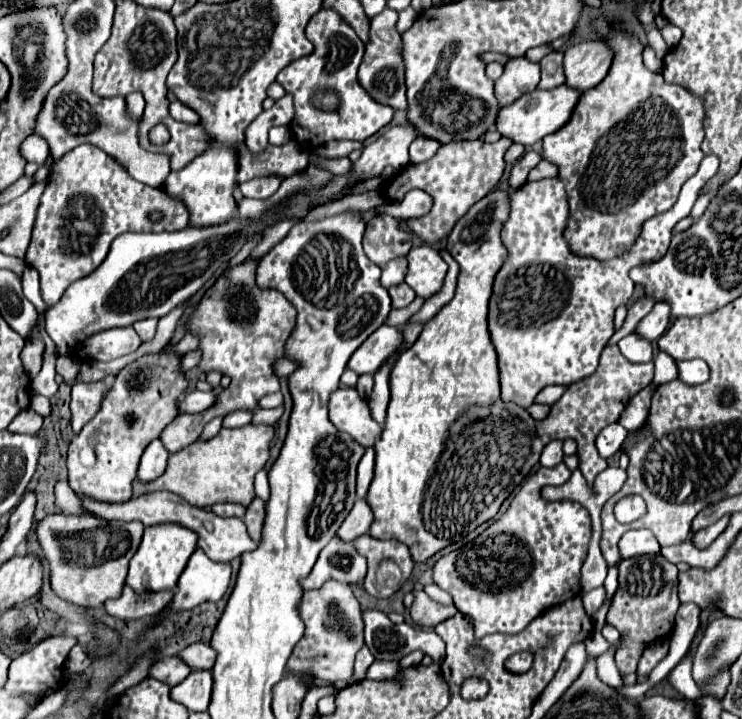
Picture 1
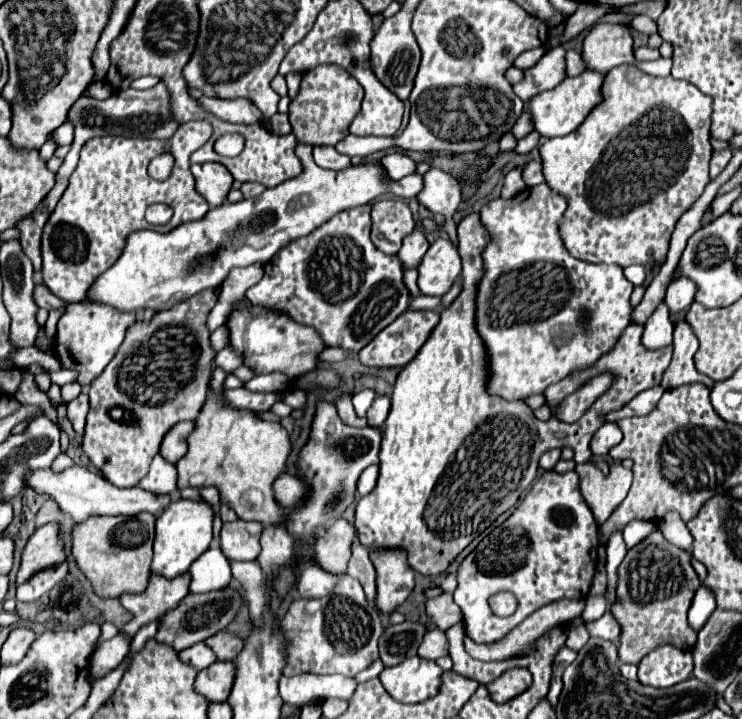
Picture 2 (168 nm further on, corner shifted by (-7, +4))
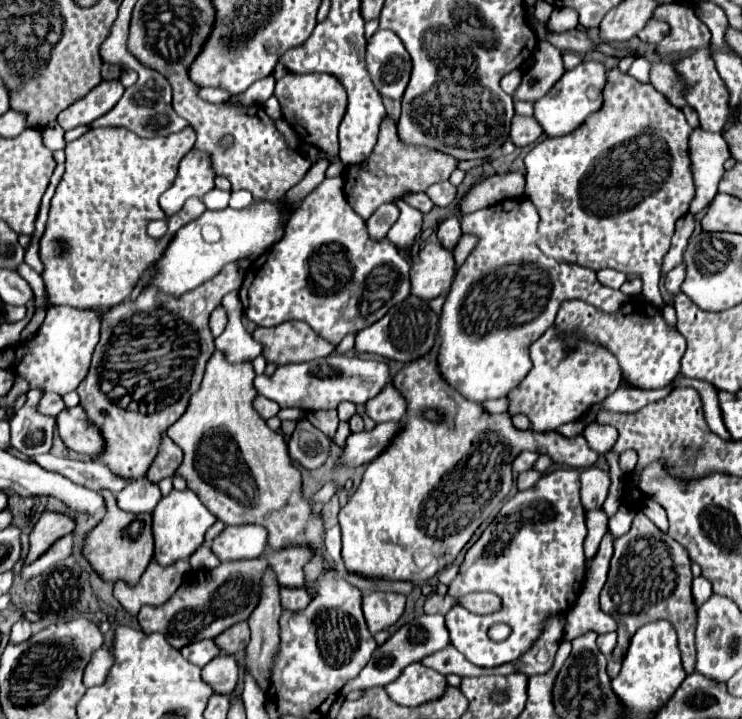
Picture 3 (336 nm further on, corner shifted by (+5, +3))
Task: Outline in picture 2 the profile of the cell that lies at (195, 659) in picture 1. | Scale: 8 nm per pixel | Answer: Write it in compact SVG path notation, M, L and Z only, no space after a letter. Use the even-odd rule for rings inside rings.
M224 631L208 637L204 643L208 643L208 647L214 651L218 661L232 661L240 653L240 649L244 647L244 641L238 635L224 633Z

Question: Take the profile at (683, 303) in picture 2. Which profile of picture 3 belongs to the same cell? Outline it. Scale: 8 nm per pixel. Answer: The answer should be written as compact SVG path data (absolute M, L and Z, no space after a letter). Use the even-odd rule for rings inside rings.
M678 264L676 268L672 268L672 270L668 272L668 276L666 276L666 288L668 288L668 292L670 292L672 296L676 296L676 294L680 292L680 286L682 286L684 278L686 278L686 268L684 268L684 264Z

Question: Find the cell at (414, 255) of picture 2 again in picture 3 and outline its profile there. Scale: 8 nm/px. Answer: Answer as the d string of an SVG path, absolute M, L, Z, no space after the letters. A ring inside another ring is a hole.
M398 200L395 204L400 208L400 216L394 222L394 226L390 228L388 240L392 244L396 244L398 248L406 248L414 242L414 236L422 228L422 212L412 208L410 204L406 204L403 200Z

